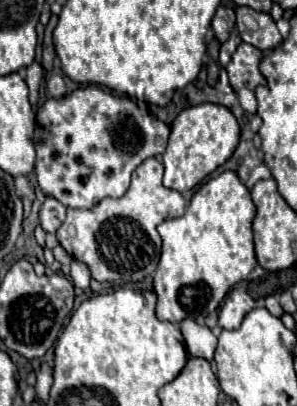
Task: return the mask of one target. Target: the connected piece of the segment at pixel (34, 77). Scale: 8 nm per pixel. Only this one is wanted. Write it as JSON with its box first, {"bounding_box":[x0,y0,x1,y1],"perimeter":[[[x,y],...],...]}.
{"bounding_box":[25,61,44,107],"perimeter":[[[34,61],[26,70],[25,82],[29,89],[29,100],[32,107],[36,107],[39,98],[39,87],[44,78],[44,69],[40,63]]]}

